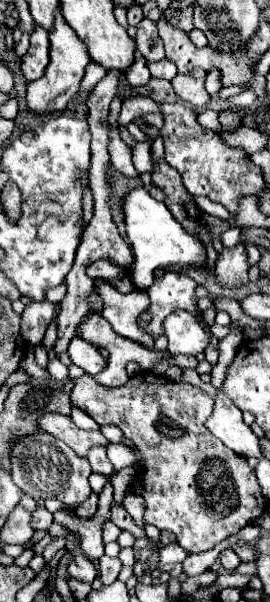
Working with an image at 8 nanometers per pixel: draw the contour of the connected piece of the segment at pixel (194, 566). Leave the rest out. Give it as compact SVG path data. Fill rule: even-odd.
M232 535L211 550L208 550L208 552L188 554L188 558L182 562L182 566L184 566L184 574L186 574L186 576L198 576L198 574L202 574L202 572L210 570L210 566L218 560L220 552L225 549L229 549L232 544L236 544L238 541L239 537L237 535Z

